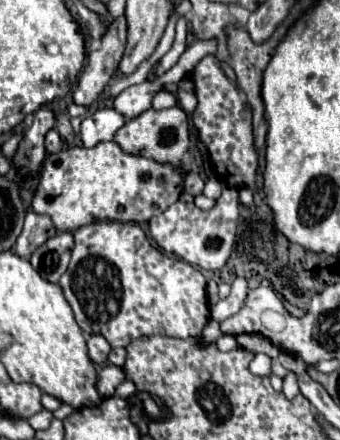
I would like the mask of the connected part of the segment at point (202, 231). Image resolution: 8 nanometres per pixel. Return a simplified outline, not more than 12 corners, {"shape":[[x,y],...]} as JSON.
{"shape":[[238,190],[208,212],[180,200],[150,220],[166,254],[220,270],[232,252]]}

